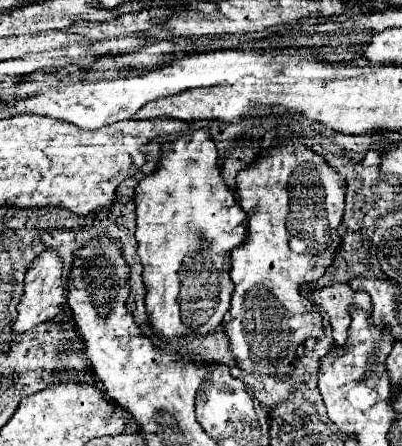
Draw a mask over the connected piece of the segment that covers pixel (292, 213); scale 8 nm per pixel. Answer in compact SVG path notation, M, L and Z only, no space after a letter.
M280 142L268 150L264 158L254 160L236 176L236 192L240 204L248 214L246 240L232 250L232 308L230 322L224 324L230 338L230 350L238 358L244 372L266 372L286 376L282 364L296 358L296 348L310 336L322 336L322 316L316 304L300 294L300 284L316 282L332 264L336 248L340 246L338 226L344 212L346 182L326 164L322 156L306 148L302 142Z

